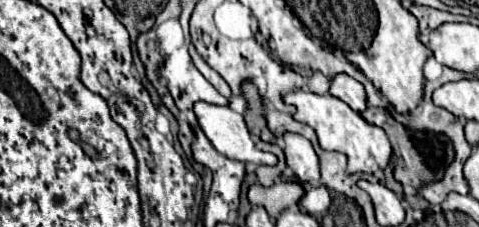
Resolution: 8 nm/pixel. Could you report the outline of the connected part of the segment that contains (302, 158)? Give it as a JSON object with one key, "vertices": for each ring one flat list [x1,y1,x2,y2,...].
{"vertices":[[285,133,285,161,287,167,301,179,303,185,319,185,319,159,313,151,313,145,295,133]]}

